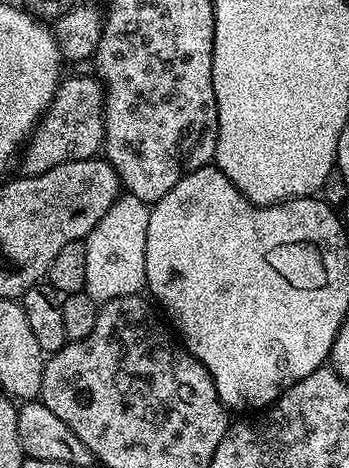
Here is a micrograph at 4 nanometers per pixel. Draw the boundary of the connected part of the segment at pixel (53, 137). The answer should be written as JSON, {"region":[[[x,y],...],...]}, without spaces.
{"region":[[[65,76],[61,80],[48,112],[41,117],[39,125],[22,150],[18,169],[23,176],[42,175],[42,171],[50,171],[50,167],[90,159],[103,150],[104,87],[95,76],[92,77]]]}

